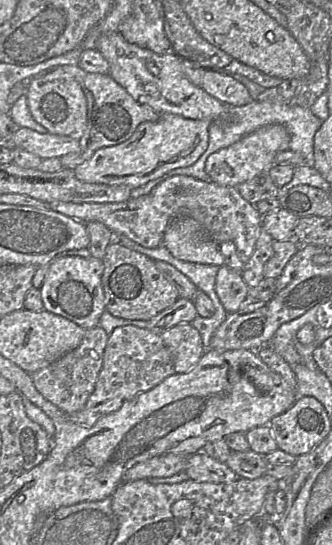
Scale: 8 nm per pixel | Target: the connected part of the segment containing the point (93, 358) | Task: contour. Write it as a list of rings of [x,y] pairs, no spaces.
[[[99,325],[86,329],[81,343],[47,367],[31,374],[34,387],[49,402],[67,415],[81,410],[94,391],[103,365],[109,334]]]

